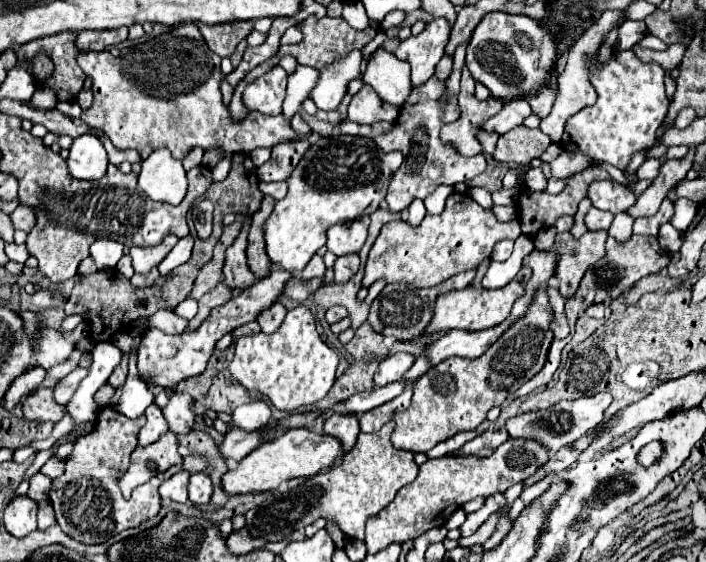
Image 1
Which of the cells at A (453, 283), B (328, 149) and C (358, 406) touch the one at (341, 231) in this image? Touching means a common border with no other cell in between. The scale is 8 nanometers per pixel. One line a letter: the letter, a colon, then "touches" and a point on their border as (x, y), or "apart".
A: apart
B: touches (338, 223)
C: apart

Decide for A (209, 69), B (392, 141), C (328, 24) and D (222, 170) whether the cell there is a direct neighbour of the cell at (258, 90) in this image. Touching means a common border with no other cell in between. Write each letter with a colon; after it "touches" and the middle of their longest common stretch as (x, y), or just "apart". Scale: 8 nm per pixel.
A: touches (263, 113)
B: apart
C: touches (251, 83)
D: apart

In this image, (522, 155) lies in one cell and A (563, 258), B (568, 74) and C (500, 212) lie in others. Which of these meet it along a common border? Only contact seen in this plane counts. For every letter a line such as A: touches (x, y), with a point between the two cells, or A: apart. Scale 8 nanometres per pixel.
A: apart
B: touches (545, 134)
C: apart

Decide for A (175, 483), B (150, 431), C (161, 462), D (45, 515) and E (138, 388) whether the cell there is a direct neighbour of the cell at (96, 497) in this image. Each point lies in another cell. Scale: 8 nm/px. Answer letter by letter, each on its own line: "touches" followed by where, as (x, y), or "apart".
A: touches (159, 495)
B: touches (139, 429)
C: touches (124, 473)
D: touches (52, 509)
E: touches (122, 413)

